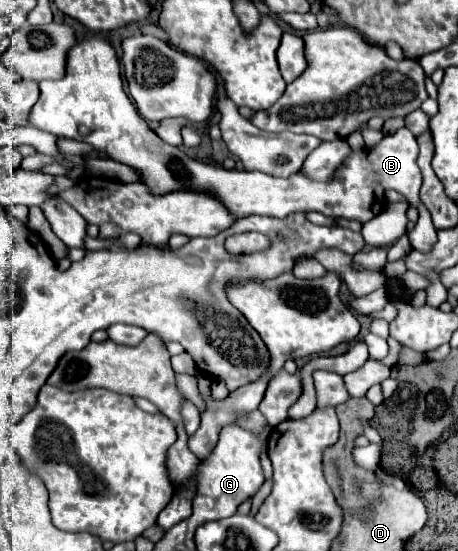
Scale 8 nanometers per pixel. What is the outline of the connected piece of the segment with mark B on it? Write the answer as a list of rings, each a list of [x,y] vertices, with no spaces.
[[[98,36],[78,42],[68,52],[64,78],[40,82],[40,98],[28,116],[28,126],[54,136],[86,142],[96,152],[102,152],[108,158],[134,168],[140,174],[142,184],[146,184],[152,194],[168,194],[178,190],[204,192],[222,200],[232,216],[238,218],[252,214],[284,218],[292,212],[316,210],[326,216],[348,220],[356,218],[364,224],[380,214],[382,194],[386,190],[396,190],[408,200],[410,206],[418,208],[419,217],[414,230],[410,232],[412,248],[430,250],[437,241],[437,230],[430,212],[418,196],[422,184],[422,176],[416,166],[418,144],[408,128],[400,128],[396,134],[384,136],[380,144],[368,150],[368,154],[366,150],[352,152],[342,168],[338,168],[334,178],[326,184],[308,180],[300,172],[290,178],[272,178],[262,172],[226,170],[216,164],[204,164],[186,156],[180,148],[166,144],[148,128],[146,120],[138,114],[136,106],[124,92],[116,50],[108,40]]]

